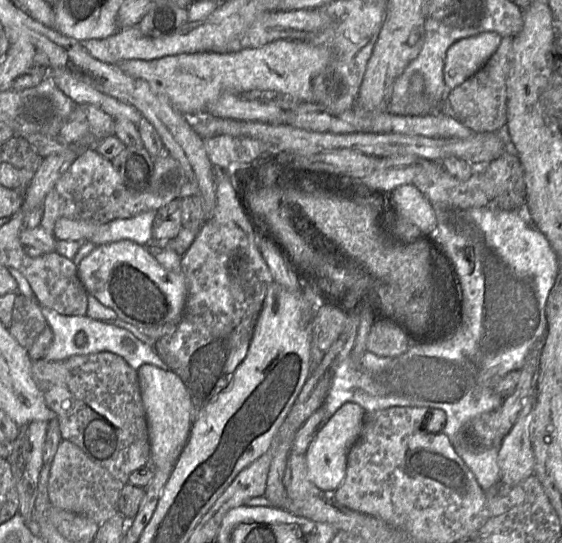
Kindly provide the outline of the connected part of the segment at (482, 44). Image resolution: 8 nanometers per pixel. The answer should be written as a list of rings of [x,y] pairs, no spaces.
[[[495,32],[479,33],[453,43],[446,54],[444,82],[452,90],[475,75],[497,50],[501,36]]]

